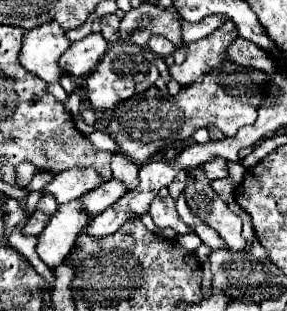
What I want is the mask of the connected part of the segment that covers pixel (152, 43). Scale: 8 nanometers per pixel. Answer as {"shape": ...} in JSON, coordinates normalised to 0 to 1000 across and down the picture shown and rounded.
{"shape":[[[561,113],[526,119],[512,145],[519,145],[519,158],[526,158],[533,170],[547,170],[554,183],[582,183],[582,177],[596,177],[596,170],[610,164],[603,138],[589,138],[589,125],[575,125],[575,119],[561,119]]]}

